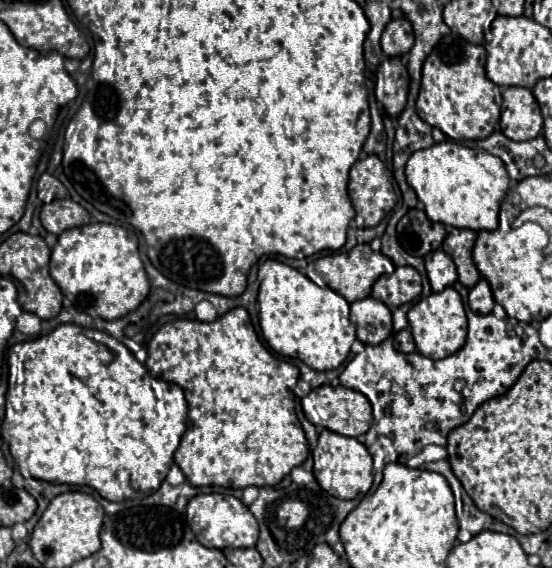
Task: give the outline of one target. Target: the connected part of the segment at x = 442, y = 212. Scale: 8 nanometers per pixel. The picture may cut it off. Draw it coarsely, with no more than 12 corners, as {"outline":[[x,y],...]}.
{"outline":[[447,140],[405,174],[429,220],[497,228],[509,174]]}

